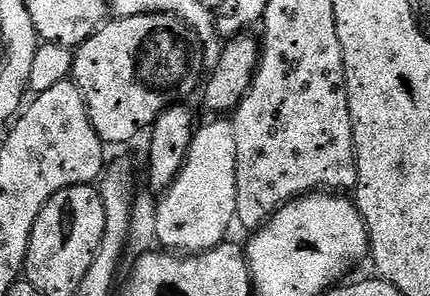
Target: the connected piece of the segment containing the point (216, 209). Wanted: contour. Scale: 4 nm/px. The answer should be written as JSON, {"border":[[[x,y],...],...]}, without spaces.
{"border":[[[212,119],[209,125],[204,125],[195,130],[192,134],[190,151],[186,155],[186,163],[182,167],[179,176],[176,177],[171,188],[167,190],[160,198],[160,206],[156,209],[156,237],[161,241],[163,248],[168,251],[175,251],[180,255],[191,255],[193,253],[204,253],[207,249],[217,249],[219,245],[224,244],[229,236],[228,228],[234,225],[236,221],[236,148],[234,147],[234,135],[232,134],[232,123],[228,119]]]}

